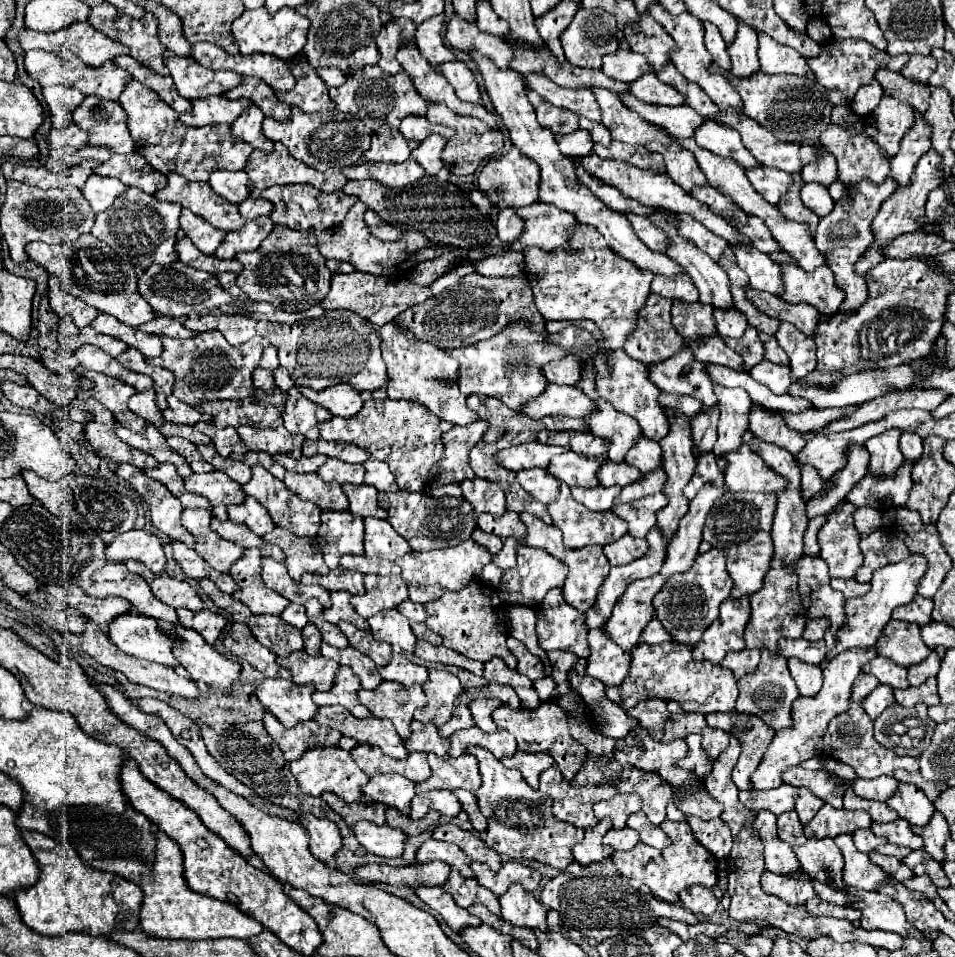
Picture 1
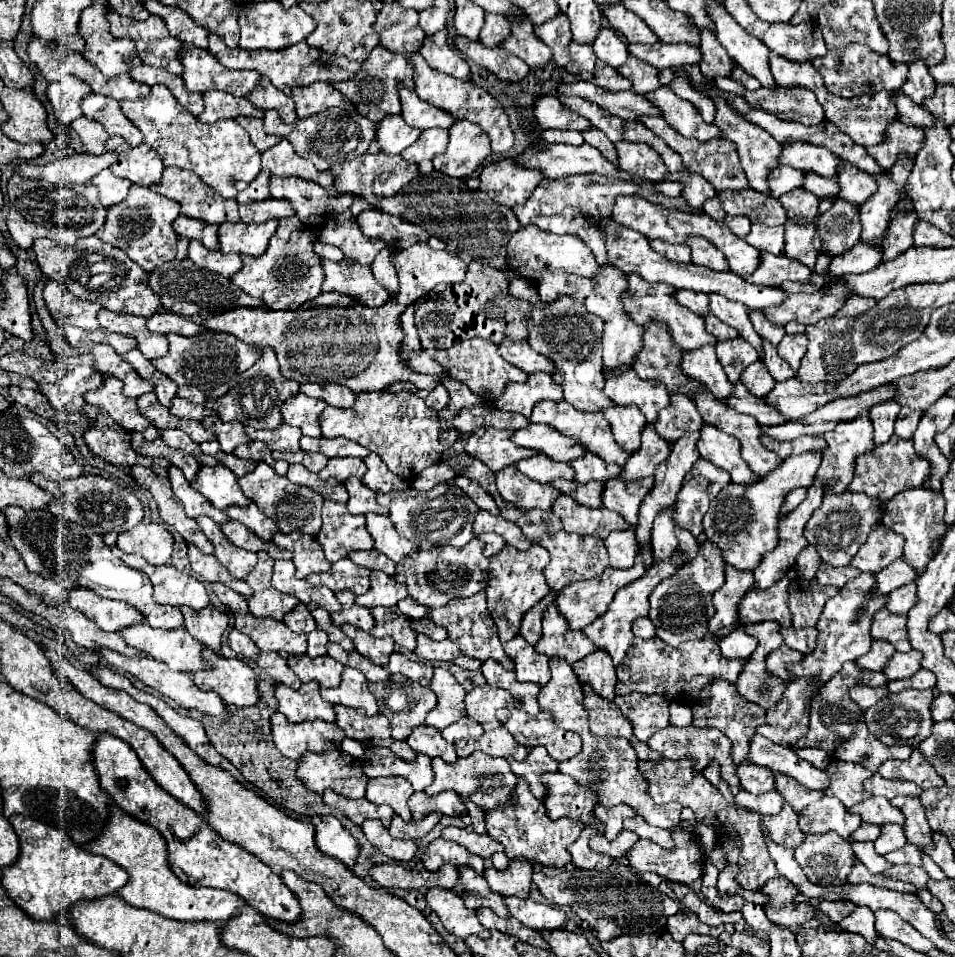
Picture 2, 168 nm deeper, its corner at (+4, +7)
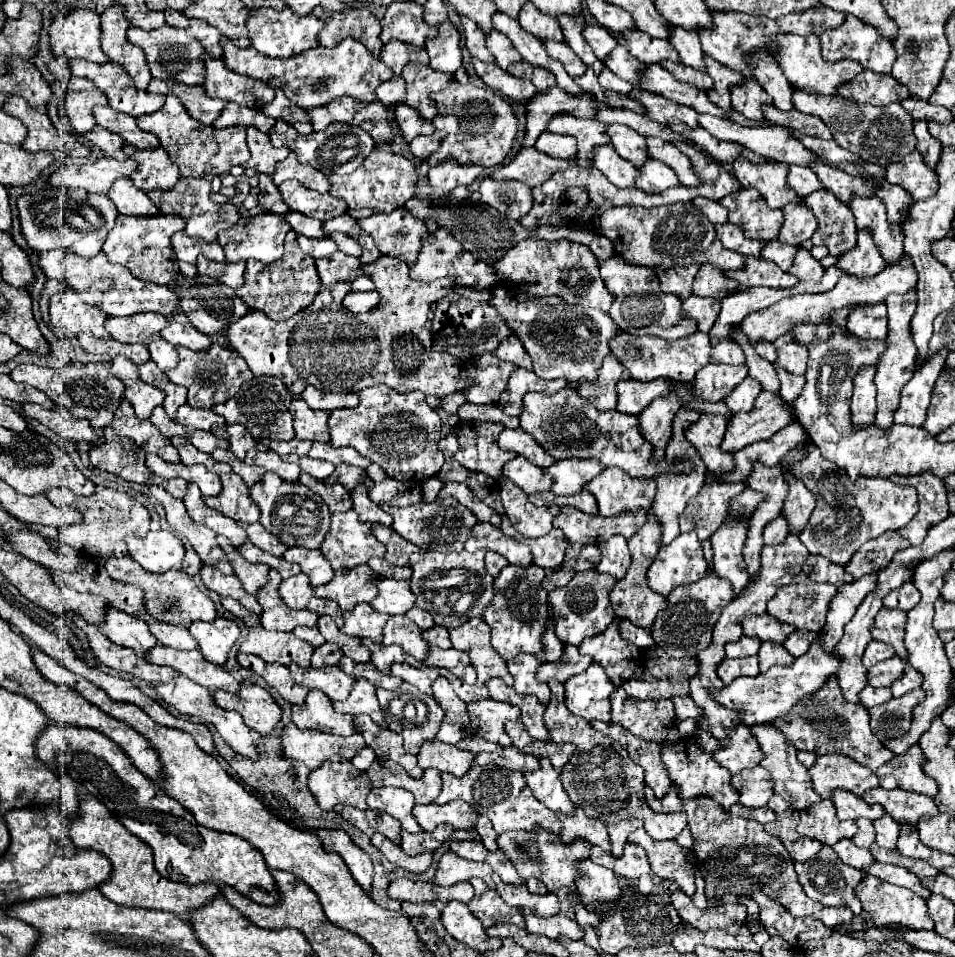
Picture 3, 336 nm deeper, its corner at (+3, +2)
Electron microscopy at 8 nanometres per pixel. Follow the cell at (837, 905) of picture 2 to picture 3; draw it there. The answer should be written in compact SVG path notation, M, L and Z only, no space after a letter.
M671 786L669 794L657 800L651 794L651 788L645 788L645 800L653 812L675 812L685 810L687 828L693 834L693 854L699 860L699 870L705 880L705 896L721 896L721 894L743 894L751 896L755 892L763 892L775 902L779 902L793 916L813 916L821 920L825 926L835 928L853 920L853 912L849 908L829 908L819 902L813 902L801 888L791 856L779 838L767 834L759 822L751 822L747 818L739 818L721 810L721 806L711 798L701 800L681 800L677 796L677 788Z

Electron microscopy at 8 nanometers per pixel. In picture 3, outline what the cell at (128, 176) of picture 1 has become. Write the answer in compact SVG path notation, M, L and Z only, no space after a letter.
M125 144L123 150L139 162L139 170L135 170L135 174L131 176L139 190L171 190L179 182L179 168L171 162L169 154L163 148L137 150L135 146Z

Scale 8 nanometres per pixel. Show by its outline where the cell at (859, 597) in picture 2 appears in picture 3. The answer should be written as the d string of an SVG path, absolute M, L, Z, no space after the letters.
M813 642L811 650L799 656L793 666L787 666L787 668L773 666L771 670L757 674L755 678L737 678L735 682L731 682L721 690L709 690L709 694L717 704L729 710L735 710L739 714L739 720L745 726L753 726L759 722L771 722L773 718L787 714L787 710L791 710L791 706L795 706L799 698L819 690L819 686L823 686L823 682L827 682L827 678L835 674L837 666L839 666L839 660L833 654L823 652L819 644Z

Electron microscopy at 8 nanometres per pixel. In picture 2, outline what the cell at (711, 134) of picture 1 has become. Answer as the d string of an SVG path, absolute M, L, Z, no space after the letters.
M660 87L658 91L648 93L646 99L650 99L656 107L662 109L662 117L666 119L666 123L674 127L680 135L694 137L698 141L722 137L720 129L714 123L706 123L690 101L676 97L668 87Z

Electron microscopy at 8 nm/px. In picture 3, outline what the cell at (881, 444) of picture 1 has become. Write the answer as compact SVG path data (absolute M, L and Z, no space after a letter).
M909 290L907 294L891 294L885 298L887 310L889 310L889 336L887 336L887 350L879 356L877 362L877 374L875 374L875 384L877 384L877 426L887 428L893 424L893 412L895 406L899 404L899 394L901 388L909 382L909 378L915 372L915 356L917 356L917 346L913 344L911 336L911 318L917 308L917 292Z

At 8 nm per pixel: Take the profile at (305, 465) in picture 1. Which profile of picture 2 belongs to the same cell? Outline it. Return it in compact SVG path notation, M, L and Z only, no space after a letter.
M306 451L286 453L284 459L290 461L290 463L300 463L300 465L304 465L306 469L310 469L314 473L320 473L320 469L324 469L326 463L328 463L328 457L324 457L322 453L306 453Z

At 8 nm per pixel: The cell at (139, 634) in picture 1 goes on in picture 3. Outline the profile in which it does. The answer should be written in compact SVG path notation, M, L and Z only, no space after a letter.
M157 646L157 650L151 650L151 654L147 654L145 658L151 660L153 664L159 664L159 666L171 666L179 674L187 676L195 684L205 686L209 690L221 688L221 690L237 694L241 688L241 682L237 682L221 666L207 662L203 658L203 654L199 654L199 650L191 650L191 652L181 650L179 652L179 650L171 650L165 646Z

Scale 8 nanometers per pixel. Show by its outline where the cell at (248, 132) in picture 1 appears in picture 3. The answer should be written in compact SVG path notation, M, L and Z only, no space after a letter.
M247 128L247 146L249 146L251 158L247 160L247 164L243 164L243 168L251 168L255 172L263 172L269 176L273 176L275 172L275 164L285 160L287 154L291 152L287 146L275 148L269 136L255 128Z

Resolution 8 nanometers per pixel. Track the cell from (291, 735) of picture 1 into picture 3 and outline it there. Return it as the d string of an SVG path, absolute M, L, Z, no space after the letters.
M295 724L283 728L283 750L287 750L289 758L303 762L311 770L325 762L351 760L361 748L365 748L361 734L343 738L319 730L299 730Z

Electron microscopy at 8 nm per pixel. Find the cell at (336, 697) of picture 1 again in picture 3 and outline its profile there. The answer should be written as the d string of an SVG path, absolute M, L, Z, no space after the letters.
M359 678L351 690L351 694L343 702L333 702L333 708L343 714L367 714L371 720L375 720L379 726L387 726L385 716L381 712L381 706L375 696L375 686L371 686L367 680Z

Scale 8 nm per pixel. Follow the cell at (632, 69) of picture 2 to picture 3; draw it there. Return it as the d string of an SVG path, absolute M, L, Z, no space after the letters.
M619 44L619 46L603 60L603 64L605 64L613 74L617 74L619 78L631 82L633 86L639 86L639 66L643 66L643 64L635 62L635 58L631 58L631 54L629 54L629 50L627 50L625 46Z

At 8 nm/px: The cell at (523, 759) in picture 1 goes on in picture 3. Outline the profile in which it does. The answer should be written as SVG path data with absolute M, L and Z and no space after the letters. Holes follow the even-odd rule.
M541 758L539 762L541 762L541 770L525 772L527 786L533 790L533 796L553 812L573 814L575 804L567 798L567 792L563 790L563 784L559 780L559 770L555 770L551 762L547 762L547 758ZM565 806L567 810L559 810Z

